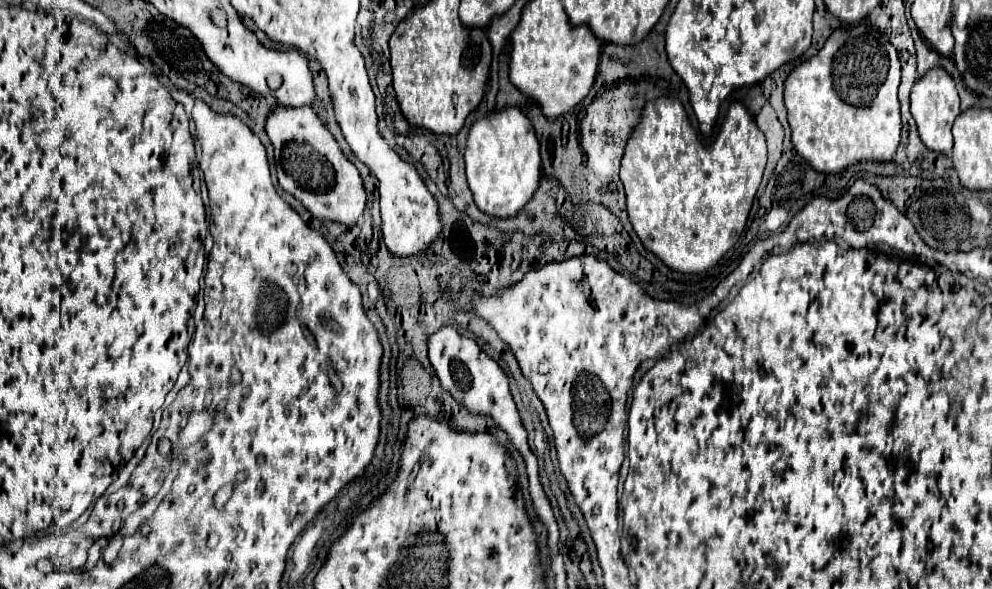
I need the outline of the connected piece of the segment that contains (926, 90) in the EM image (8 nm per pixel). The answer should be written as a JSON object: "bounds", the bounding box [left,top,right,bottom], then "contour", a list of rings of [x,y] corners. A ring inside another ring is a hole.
{"bounds":[911,67,959,153],"contour":[[[935,67],[929,69],[921,79],[911,89],[911,115],[917,123],[919,137],[921,141],[931,149],[939,153],[949,153],[953,147],[953,137],[951,137],[951,127],[959,115],[959,95],[955,89],[953,77],[943,69]]]}

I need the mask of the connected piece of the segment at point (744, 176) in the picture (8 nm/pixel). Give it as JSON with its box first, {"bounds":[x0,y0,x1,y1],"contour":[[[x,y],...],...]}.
{"bounds":[621,97,767,273],"contour":[[[659,97],[651,103],[647,103],[643,107],[643,113],[641,113],[641,121],[639,125],[633,129],[633,133],[629,135],[627,139],[627,145],[625,145],[625,153],[623,153],[623,159],[621,159],[621,181],[623,181],[623,187],[625,187],[625,195],[627,195],[627,213],[629,213],[629,219],[631,219],[631,225],[635,229],[635,233],[639,235],[639,239],[643,241],[643,245],[653,253],[657,255],[667,267],[671,267],[673,271],[679,271],[679,273],[701,273],[701,271],[707,271],[709,267],[713,267],[733,245],[735,241],[741,237],[743,229],[745,229],[745,221],[747,221],[747,215],[751,211],[751,205],[753,205],[753,199],[755,199],[755,193],[761,185],[761,177],[763,177],[763,169],[765,169],[765,161],[767,161],[767,143],[765,143],[765,135],[763,131],[757,127],[755,119],[751,117],[751,113],[745,109],[743,103],[735,101],[729,111],[727,111],[727,117],[725,121],[721,123],[719,131],[715,133],[715,139],[711,145],[703,145],[699,139],[697,139],[697,133],[695,129],[691,127],[689,123],[689,117],[681,105],[681,101],[677,97]]]}

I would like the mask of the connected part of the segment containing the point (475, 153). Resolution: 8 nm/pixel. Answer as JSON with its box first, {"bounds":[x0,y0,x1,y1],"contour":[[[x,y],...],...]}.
{"bounds":[465,107,541,217],"contour":[[[505,107],[477,119],[467,137],[465,167],[477,207],[493,217],[513,217],[533,197],[541,179],[539,139],[527,115],[519,107]]]}

